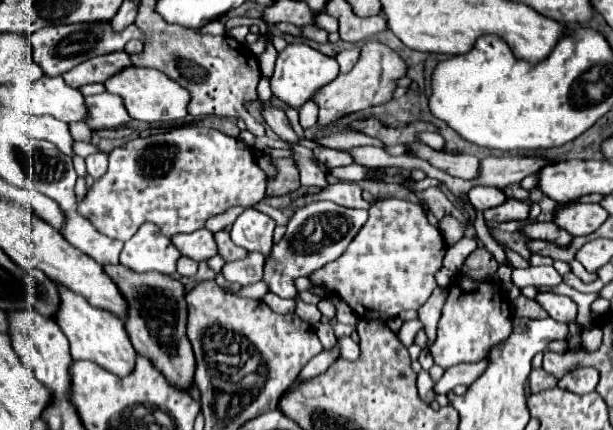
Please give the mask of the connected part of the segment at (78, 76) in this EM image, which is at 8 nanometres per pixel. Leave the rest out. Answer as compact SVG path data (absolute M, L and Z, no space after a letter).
M112 52L78 64L78 68L72 68L70 72L64 74L64 80L72 88L80 88L90 82L106 82L108 78L112 78L114 74L130 66L132 66L132 60L128 52Z

